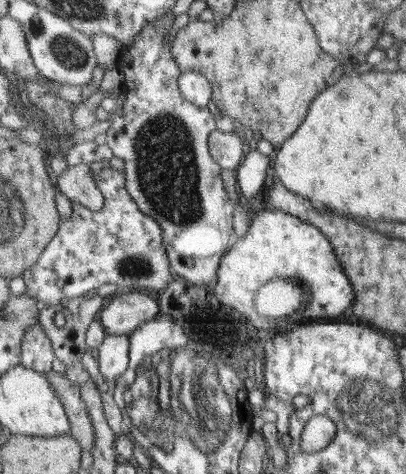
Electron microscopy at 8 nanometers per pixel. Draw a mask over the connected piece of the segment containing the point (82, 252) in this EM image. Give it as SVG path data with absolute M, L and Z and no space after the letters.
M105 168L94 173L99 189L104 193L106 202L101 211L93 211L80 203L73 202L73 212L69 218L62 220L59 231L39 258L39 261L24 272L22 276L26 285L26 294L35 298L41 306L53 307L63 299L73 299L95 292L105 283L134 290L153 289L159 292L169 287L174 280L170 257L164 244L162 225L148 213L145 213L127 189L127 176L124 170L114 171Z

